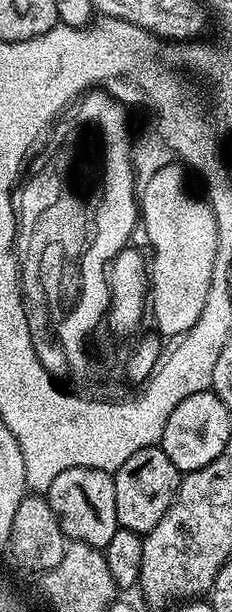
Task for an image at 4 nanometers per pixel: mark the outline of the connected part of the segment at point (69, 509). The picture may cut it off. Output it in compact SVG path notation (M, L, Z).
M102 468L62 470L62 474L58 474L54 482L50 482L46 499L69 541L104 550L120 528L118 502L114 496L114 476L111 471Z

